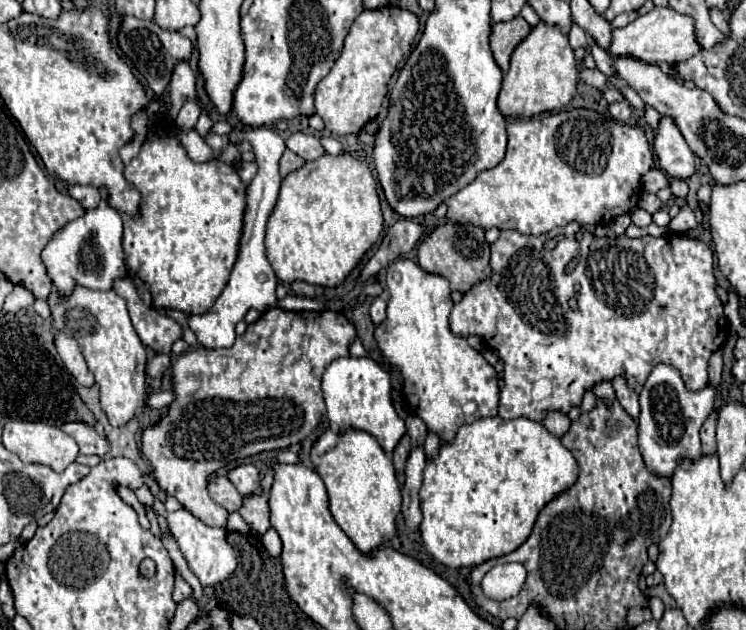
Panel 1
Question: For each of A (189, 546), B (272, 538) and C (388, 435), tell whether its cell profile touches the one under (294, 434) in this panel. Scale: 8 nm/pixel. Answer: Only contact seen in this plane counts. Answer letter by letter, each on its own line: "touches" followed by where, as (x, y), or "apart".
A: touches (202, 520)
B: apart
C: touches (321, 382)

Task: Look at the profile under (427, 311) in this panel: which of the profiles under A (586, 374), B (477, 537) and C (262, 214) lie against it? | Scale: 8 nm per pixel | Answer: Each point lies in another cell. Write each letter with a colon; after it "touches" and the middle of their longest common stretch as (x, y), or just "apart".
A: touches (449, 326)
B: touches (468, 423)
C: apart

